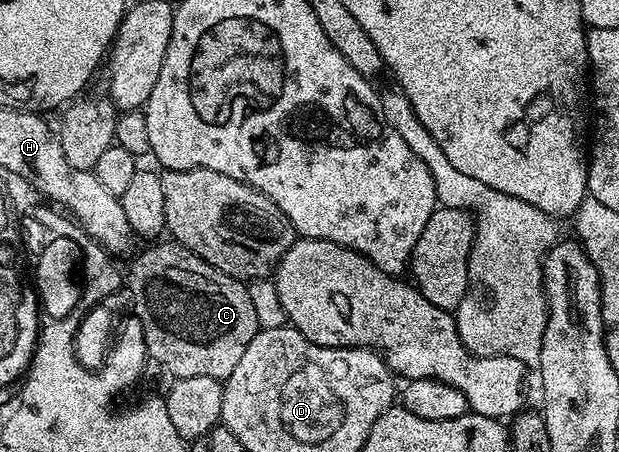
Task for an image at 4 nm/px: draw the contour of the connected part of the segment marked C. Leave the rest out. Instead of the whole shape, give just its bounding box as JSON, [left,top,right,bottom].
[127,242,259,382]

